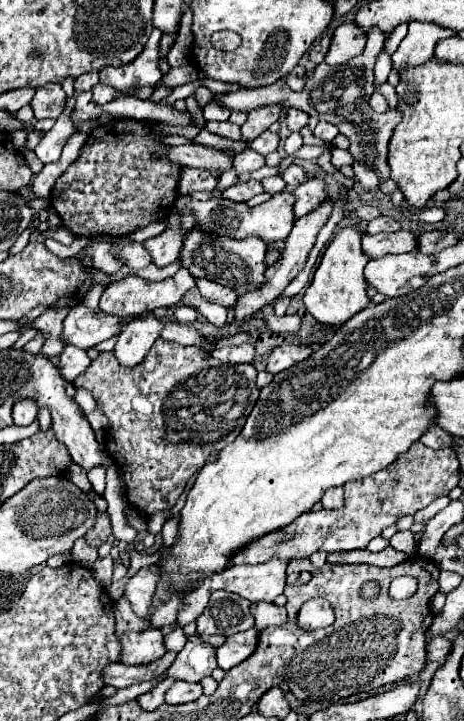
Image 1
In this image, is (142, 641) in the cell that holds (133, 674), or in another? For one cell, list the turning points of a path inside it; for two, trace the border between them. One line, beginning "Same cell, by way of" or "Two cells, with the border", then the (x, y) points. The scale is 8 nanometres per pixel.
Two cells, with the border (119, 661), (123, 664), (128, 665), (147, 665), (151, 662), (155, 662), (155, 660), (159, 660), (159, 658), (162, 658), (166, 654), (166, 652)

